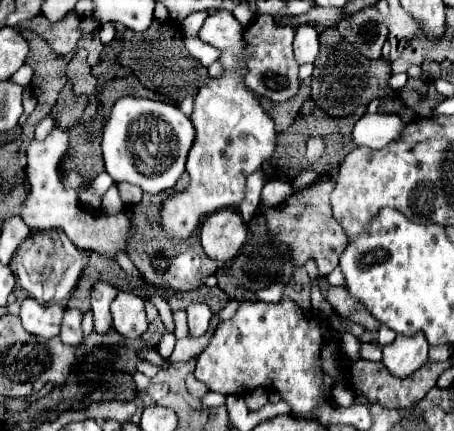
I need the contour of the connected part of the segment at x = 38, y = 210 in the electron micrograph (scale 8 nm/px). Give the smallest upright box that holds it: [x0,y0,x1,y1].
[20,127,132,259]

